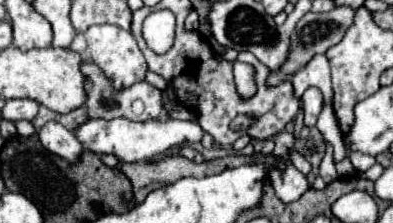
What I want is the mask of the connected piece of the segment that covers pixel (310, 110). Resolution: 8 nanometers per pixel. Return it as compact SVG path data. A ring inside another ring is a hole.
M308 88L302 96L302 108L304 108L304 124L314 126L318 120L318 114L322 112L322 92L318 88Z

